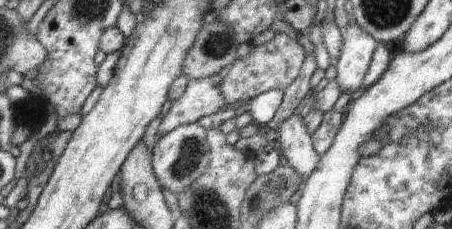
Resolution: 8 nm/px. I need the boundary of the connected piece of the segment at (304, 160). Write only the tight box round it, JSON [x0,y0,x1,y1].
[274,113,321,181]

